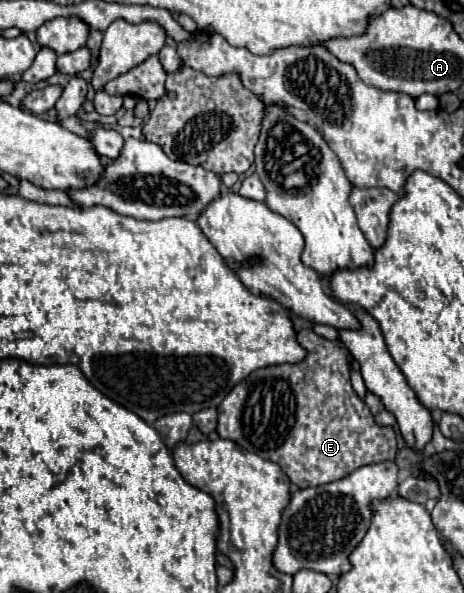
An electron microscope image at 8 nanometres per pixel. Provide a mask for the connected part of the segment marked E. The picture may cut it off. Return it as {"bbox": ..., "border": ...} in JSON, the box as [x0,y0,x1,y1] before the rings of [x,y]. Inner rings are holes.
{"bbox":[219,329,397,489],"border":[[[311,329],[299,331],[297,341],[307,351],[303,361],[257,369],[229,391],[219,405],[219,437],[231,439],[243,449],[281,465],[289,479],[301,489],[343,479],[369,463],[393,461],[397,453],[395,429],[377,425],[369,407],[353,391],[349,381],[349,363],[353,357],[347,347],[341,341],[323,339]]]}

